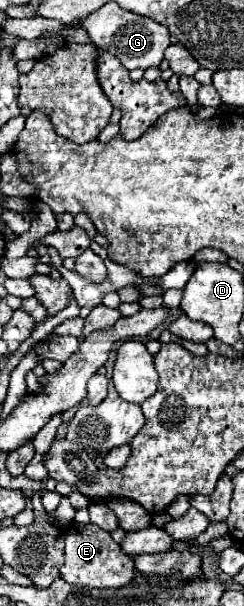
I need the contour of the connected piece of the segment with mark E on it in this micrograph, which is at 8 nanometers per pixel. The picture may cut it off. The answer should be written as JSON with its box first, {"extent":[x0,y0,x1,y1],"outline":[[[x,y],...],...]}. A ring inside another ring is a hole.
{"extent":[59,523,135,589],"outline":[[[73,523],[65,533],[65,565],[59,571],[67,583],[73,583],[79,587],[117,589],[127,585],[133,579],[135,565],[133,565],[133,559],[121,551],[121,547],[111,539],[107,531],[99,529],[93,523],[87,523],[87,525]]]}

